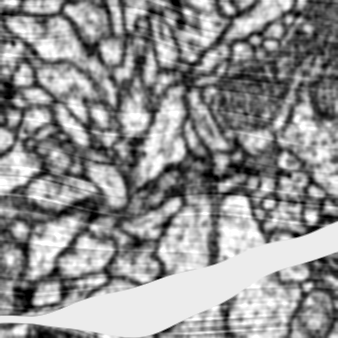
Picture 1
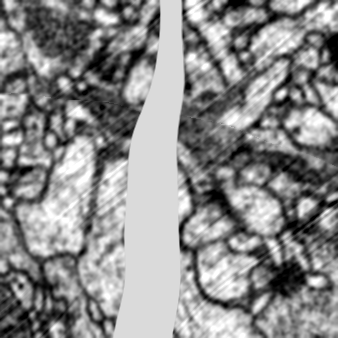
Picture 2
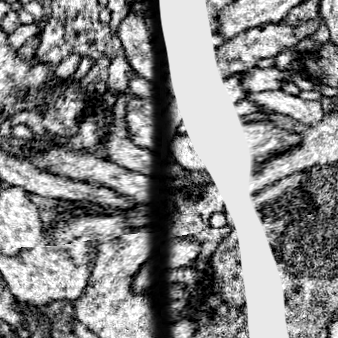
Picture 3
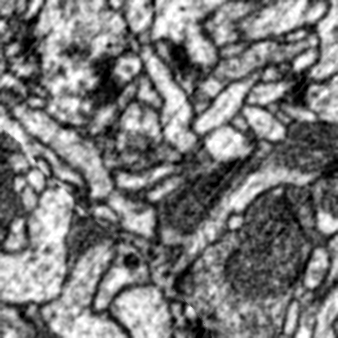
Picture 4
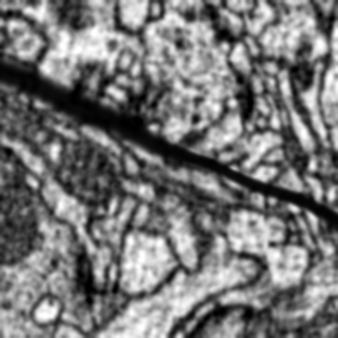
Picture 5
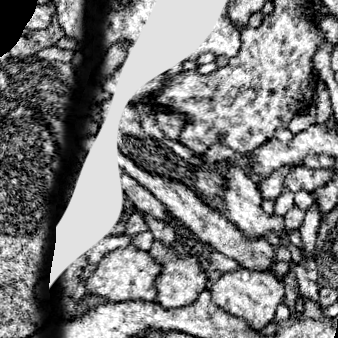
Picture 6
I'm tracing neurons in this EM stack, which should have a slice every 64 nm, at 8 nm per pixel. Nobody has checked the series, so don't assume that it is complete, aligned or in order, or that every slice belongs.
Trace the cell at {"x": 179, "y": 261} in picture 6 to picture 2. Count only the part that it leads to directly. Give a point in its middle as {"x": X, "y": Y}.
{"x": 210, "y": 222}

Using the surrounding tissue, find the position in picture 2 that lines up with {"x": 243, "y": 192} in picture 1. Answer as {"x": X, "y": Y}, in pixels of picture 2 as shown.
{"x": 77, "y": 138}

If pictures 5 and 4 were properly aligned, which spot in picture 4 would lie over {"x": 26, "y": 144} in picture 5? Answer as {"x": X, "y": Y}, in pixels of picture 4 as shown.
{"x": 244, "y": 183}

